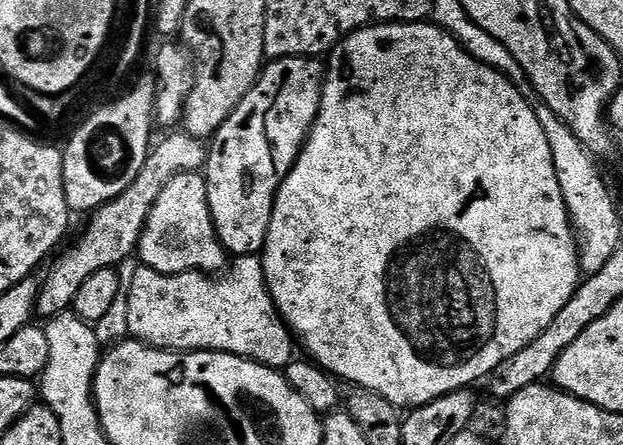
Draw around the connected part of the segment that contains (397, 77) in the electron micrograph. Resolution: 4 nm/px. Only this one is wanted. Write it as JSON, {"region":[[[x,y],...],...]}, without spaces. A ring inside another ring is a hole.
{"region":[[[375,23],[373,27],[360,27],[339,41],[329,52],[329,59],[330,64],[324,67],[318,116],[274,202],[266,246],[260,255],[266,288],[301,350],[303,347],[323,371],[335,380],[347,379],[355,388],[380,393],[396,408],[423,407],[448,393],[469,388],[477,379],[485,380],[500,361],[520,353],[524,345],[536,341],[552,325],[556,313],[568,305],[578,289],[580,248],[560,193],[560,181],[556,181],[552,149],[548,149],[548,137],[540,129],[531,100],[524,98],[508,77],[472,58],[437,23]]]}

